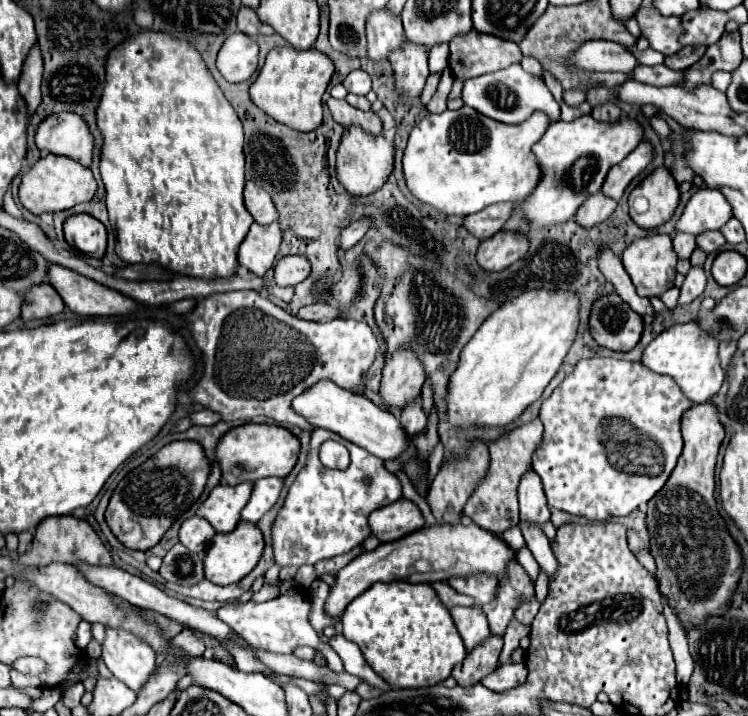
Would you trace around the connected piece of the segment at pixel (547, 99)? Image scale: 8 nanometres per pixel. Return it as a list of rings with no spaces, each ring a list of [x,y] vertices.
[[[518,63],[510,65],[508,69],[464,81],[462,101],[468,107],[476,109],[478,113],[492,117],[496,121],[502,121],[502,123],[520,123],[520,121],[528,119],[538,109],[544,111],[552,121],[556,121],[560,117],[560,105],[554,101],[552,93],[544,85],[544,81],[540,77],[524,71]]]

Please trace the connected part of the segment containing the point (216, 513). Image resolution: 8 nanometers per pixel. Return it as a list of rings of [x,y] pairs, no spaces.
[[[248,481],[236,487],[220,483],[210,491],[208,499],[198,507],[196,515],[204,517],[216,531],[228,533],[238,525],[240,511],[248,503],[250,493],[252,493],[252,483]]]

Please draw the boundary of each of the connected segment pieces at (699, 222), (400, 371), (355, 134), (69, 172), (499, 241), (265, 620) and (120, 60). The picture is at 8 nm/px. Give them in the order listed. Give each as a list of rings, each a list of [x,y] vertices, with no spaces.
[[[702,187],[690,197],[676,225],[676,231],[700,235],[702,231],[708,229],[720,229],[730,217],[732,217],[732,207],[724,197],[724,193],[720,193],[718,189]]]
[[[400,347],[384,365],[380,395],[388,405],[402,409],[420,393],[424,379],[426,373],[416,353],[408,347]]]
[[[350,127],[344,131],[344,137],[342,137],[342,143],[338,149],[336,177],[348,193],[358,195],[358,197],[374,193],[388,181],[388,177],[392,173],[392,165],[394,165],[394,147],[392,147],[392,143],[388,143],[384,139],[384,135],[372,137],[372,135],[364,133],[360,127]]]
[[[46,155],[42,157],[24,177],[18,189],[20,203],[34,215],[42,213],[58,213],[64,209],[72,209],[78,203],[86,203],[96,193],[96,181],[92,177],[92,171],[76,163],[74,159],[62,157],[62,155]]]
[[[498,231],[490,239],[480,243],[478,263],[488,271],[502,271],[516,263],[528,251],[528,239],[514,231]]]
[[[298,589],[292,595],[280,595],[276,599],[270,599],[266,603],[228,603],[218,609],[218,617],[230,625],[240,637],[246,639],[254,649],[270,651],[270,653],[292,653],[298,645],[310,645],[318,647],[322,641],[314,627],[310,625],[310,611],[312,611],[312,599],[310,593],[304,589]]]
[[[144,31],[128,37],[108,53],[108,61],[104,63],[106,83],[100,105],[96,109],[96,123],[104,137],[102,153],[100,153],[100,175],[106,187],[106,205],[108,216],[113,226],[116,225],[116,253],[120,259],[128,263],[154,263],[158,261],[164,269],[190,277],[230,277],[238,267],[238,245],[244,241],[250,225],[254,223],[252,215],[244,207],[242,191],[244,191],[244,133],[236,111],[226,101],[222,89],[216,85],[212,73],[208,71],[200,53],[188,45],[188,41],[180,41],[176,37],[168,37],[168,33],[160,31]]]

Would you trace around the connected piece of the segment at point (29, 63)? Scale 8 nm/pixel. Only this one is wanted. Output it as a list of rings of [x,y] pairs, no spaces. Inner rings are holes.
[[[34,45],[24,61],[24,69],[18,81],[18,91],[26,99],[30,115],[40,105],[40,83],[42,83],[42,57],[40,57],[40,47]]]

